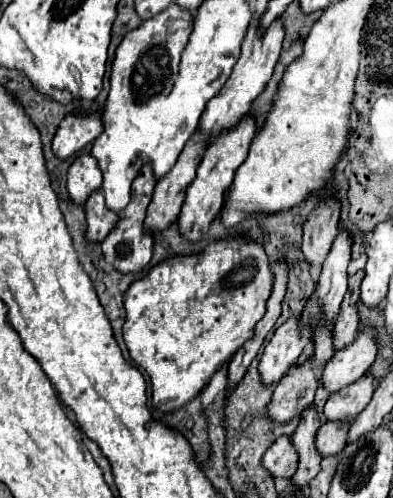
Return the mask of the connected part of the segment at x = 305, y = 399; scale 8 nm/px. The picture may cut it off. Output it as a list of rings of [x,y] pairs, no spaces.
[[[307,359],[301,365],[293,365],[283,379],[277,383],[273,399],[269,403],[269,417],[283,423],[291,417],[299,417],[305,405],[313,403],[317,389],[317,377],[313,373],[313,363]]]

